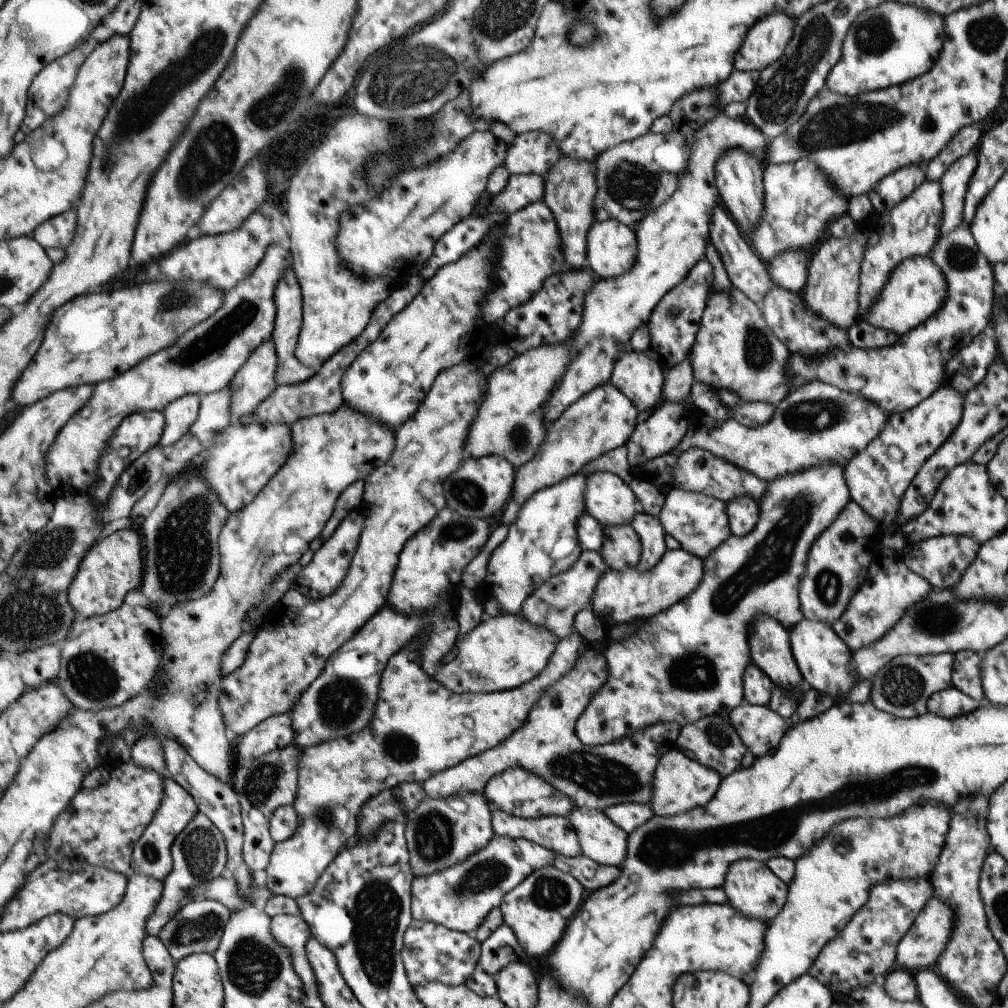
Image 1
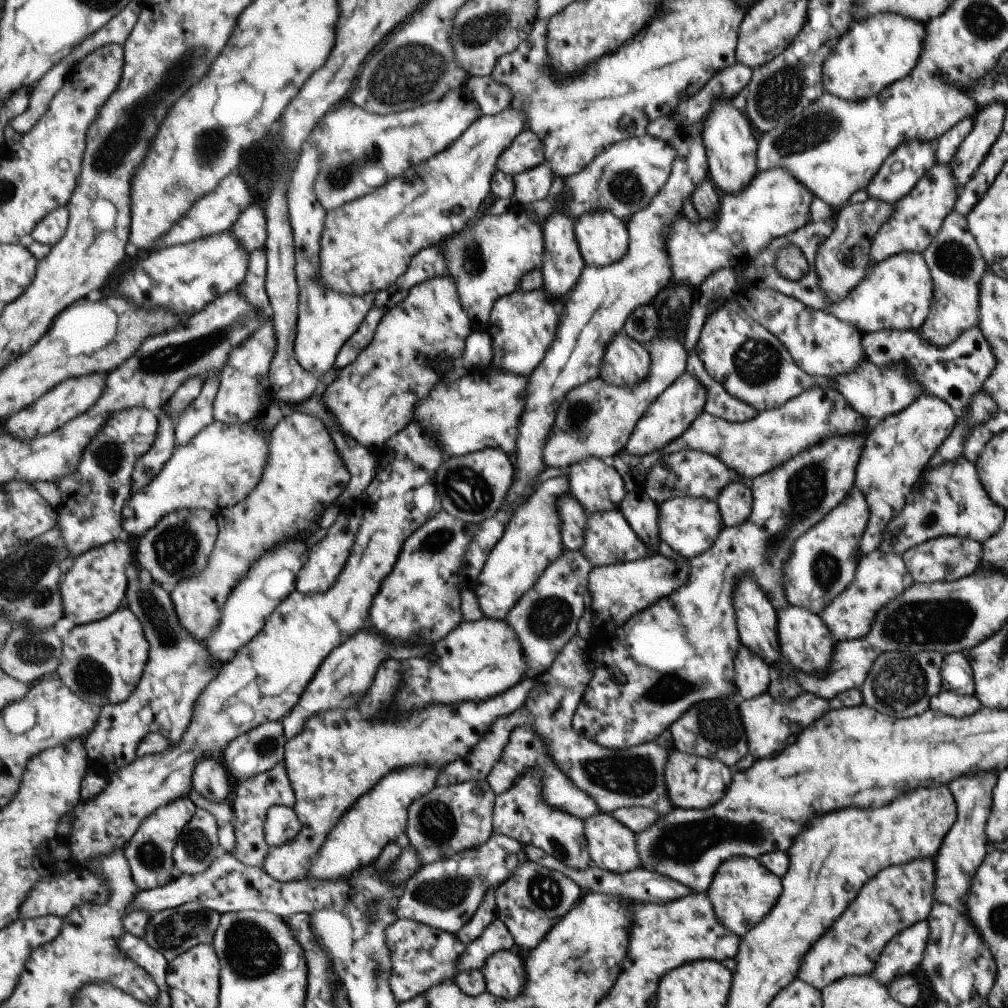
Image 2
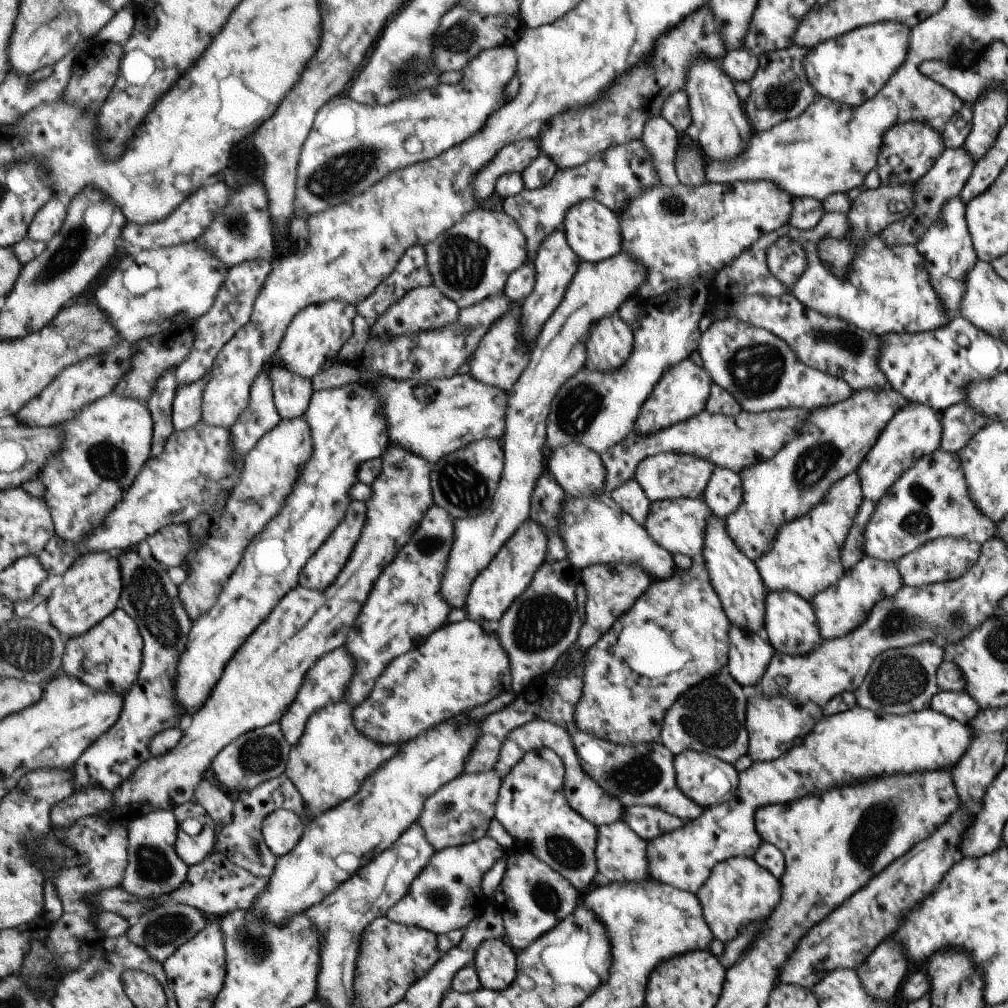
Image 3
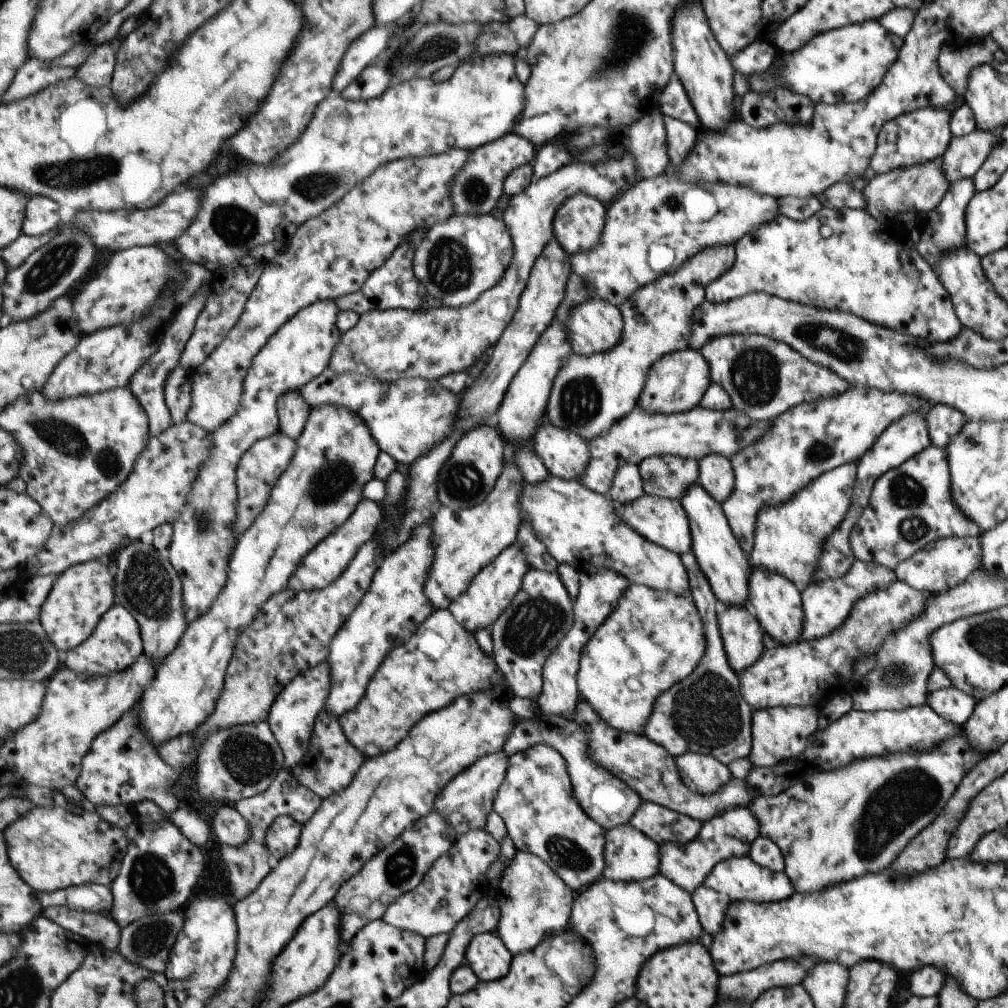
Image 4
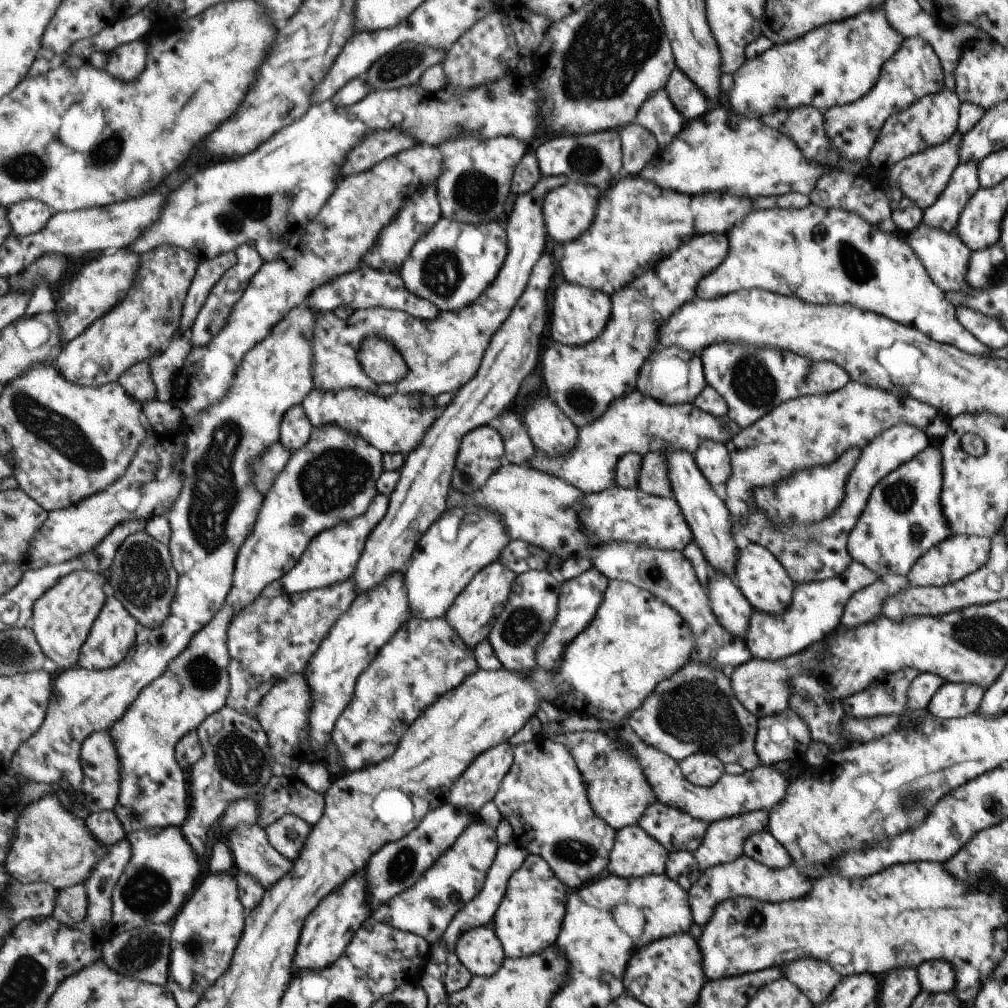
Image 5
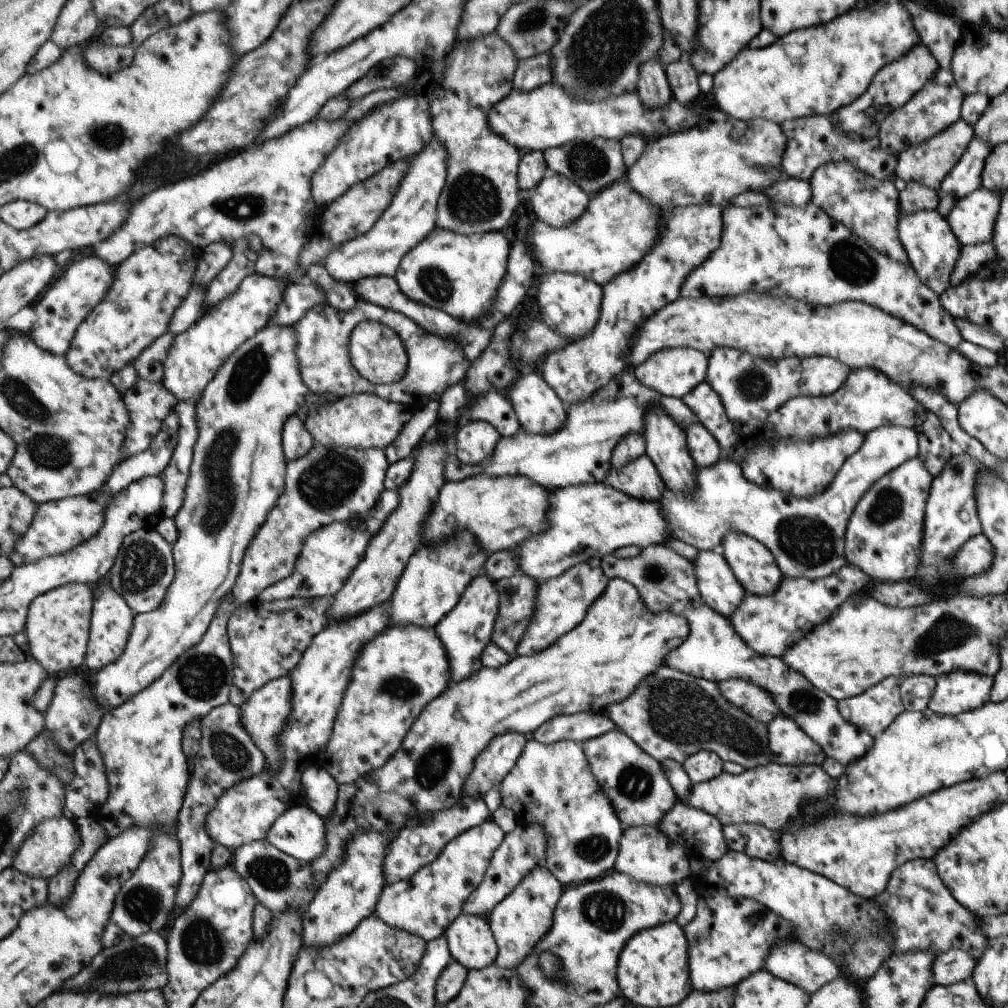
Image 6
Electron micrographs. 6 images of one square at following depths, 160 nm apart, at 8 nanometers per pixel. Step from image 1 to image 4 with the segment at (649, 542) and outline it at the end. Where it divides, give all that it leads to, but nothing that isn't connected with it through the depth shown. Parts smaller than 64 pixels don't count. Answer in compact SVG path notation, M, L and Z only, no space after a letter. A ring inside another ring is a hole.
M622 464L614 476L613 486L607 492L607 496L614 503L625 505L633 503L644 494L645 490L642 488L638 465Z

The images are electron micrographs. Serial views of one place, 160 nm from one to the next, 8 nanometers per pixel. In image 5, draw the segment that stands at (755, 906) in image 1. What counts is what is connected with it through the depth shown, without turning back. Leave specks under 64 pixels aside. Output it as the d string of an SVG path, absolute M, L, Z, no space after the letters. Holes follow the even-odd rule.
M745 855L739 856L733 862L718 864L706 868L692 884L688 894L689 910L693 924L702 927L708 923L715 905L725 899L749 897L768 903L783 903L788 900L801 899L809 890L811 880L803 876L793 865L782 869L770 869Z

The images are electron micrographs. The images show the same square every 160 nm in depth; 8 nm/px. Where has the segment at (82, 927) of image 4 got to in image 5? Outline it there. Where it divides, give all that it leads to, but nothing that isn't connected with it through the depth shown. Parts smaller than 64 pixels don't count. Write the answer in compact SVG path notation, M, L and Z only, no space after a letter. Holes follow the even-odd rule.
M75 885L58 892L56 907L52 914L61 924L74 927L88 917L86 886Z

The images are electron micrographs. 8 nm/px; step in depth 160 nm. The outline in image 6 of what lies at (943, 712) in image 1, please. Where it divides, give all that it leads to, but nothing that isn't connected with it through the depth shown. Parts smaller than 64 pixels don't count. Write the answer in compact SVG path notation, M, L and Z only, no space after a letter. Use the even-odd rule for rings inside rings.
M955 671L935 677L935 688L926 704L938 715L958 715L985 704L992 678L974 672Z

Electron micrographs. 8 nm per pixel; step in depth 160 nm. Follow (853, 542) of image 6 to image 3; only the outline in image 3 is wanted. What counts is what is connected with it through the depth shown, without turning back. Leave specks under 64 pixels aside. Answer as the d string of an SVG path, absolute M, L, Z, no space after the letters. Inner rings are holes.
M937 448L931 454L919 457L905 472L900 474L900 477L875 505L864 528L864 554L883 562L895 563L908 552L914 551L933 539L951 536L975 541L979 545L990 539L994 536L995 523L972 503L967 487L963 473L960 471L957 453L948 453Z

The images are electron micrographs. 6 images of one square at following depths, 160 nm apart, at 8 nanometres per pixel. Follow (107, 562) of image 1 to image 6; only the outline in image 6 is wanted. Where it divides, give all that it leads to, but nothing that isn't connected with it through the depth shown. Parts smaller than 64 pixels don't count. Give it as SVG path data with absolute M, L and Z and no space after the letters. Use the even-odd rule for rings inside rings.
M71 583L57 587L51 592L46 592L31 603L26 630L30 640L30 647L33 658L37 659L51 677L58 678L84 671L86 654L90 644L90 628L92 625L95 606L94 589L89 583Z

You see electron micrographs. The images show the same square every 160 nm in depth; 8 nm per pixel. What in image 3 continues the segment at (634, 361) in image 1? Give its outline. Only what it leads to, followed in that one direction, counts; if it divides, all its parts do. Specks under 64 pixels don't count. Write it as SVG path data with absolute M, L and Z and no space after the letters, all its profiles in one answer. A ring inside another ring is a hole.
M617 313L599 319L586 344L586 368L608 373L620 369L633 351L633 330Z

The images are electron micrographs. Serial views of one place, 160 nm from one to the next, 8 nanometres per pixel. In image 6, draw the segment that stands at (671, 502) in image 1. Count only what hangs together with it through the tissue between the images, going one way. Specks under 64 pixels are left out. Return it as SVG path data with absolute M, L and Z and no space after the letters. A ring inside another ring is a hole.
M603 483L551 489L549 500L549 530L529 537L521 546L513 549L520 556L520 567L524 573L535 577L541 584L561 576L578 564L589 562L591 558L600 559L602 556L611 555L611 552L617 548L633 544L633 546L644 549L651 545L663 545L666 540L671 539L668 536L668 522L664 514L660 513L660 504L657 501L637 500L635 497Z

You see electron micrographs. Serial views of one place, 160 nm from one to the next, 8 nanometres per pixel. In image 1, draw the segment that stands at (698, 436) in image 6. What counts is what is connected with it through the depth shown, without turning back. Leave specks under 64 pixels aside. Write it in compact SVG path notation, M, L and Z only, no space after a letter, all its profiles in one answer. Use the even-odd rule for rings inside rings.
M739 497L726 502L726 515L730 534L745 536L757 524L758 503L747 497Z

